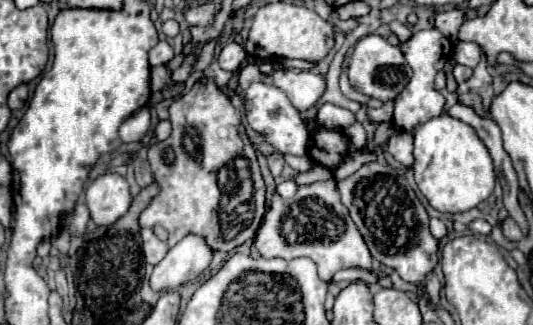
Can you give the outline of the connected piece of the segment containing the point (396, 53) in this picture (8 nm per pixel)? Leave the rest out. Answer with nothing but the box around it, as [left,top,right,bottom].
[348,35,412,101]

